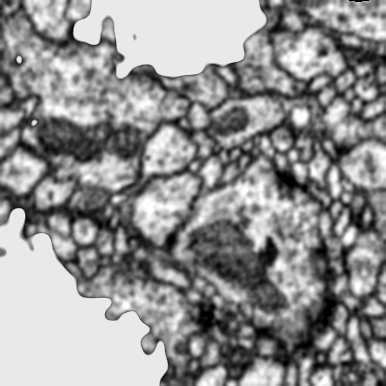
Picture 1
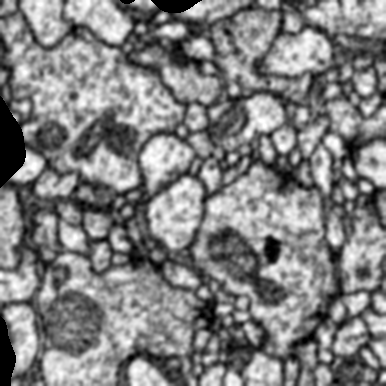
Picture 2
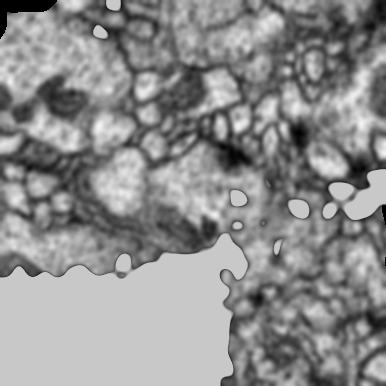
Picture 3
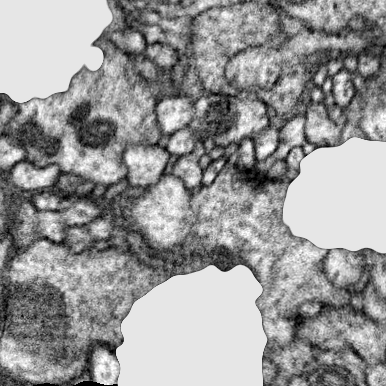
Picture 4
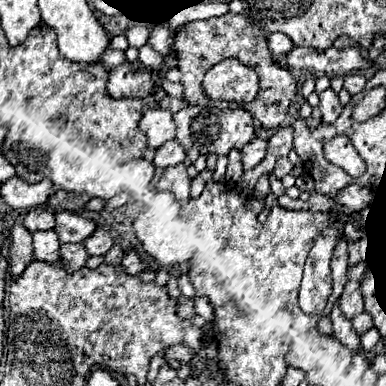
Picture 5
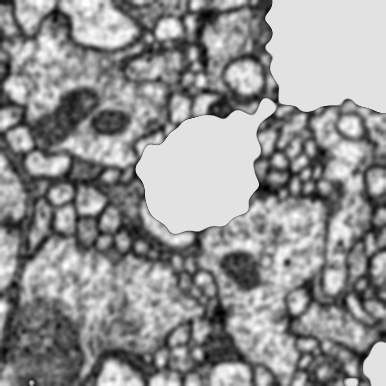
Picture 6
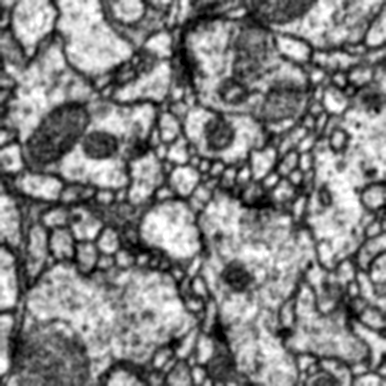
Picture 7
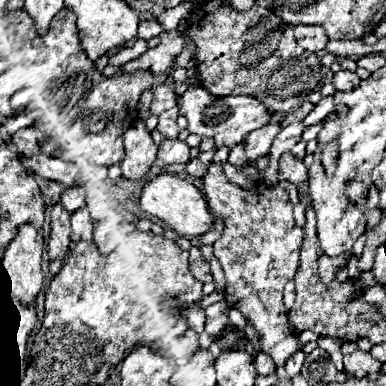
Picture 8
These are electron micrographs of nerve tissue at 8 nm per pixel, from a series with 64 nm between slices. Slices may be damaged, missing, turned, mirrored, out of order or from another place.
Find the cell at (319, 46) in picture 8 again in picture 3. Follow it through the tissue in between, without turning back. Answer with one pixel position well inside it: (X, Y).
(255, 3)

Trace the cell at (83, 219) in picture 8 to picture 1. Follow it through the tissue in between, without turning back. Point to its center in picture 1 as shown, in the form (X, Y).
(63, 249)

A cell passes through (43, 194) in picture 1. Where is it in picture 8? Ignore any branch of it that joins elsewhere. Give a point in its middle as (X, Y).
(43, 165)

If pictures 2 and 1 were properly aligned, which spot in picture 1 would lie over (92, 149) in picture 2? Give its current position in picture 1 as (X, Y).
(96, 150)

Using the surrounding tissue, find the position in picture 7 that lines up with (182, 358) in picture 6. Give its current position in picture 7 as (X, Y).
(185, 375)

